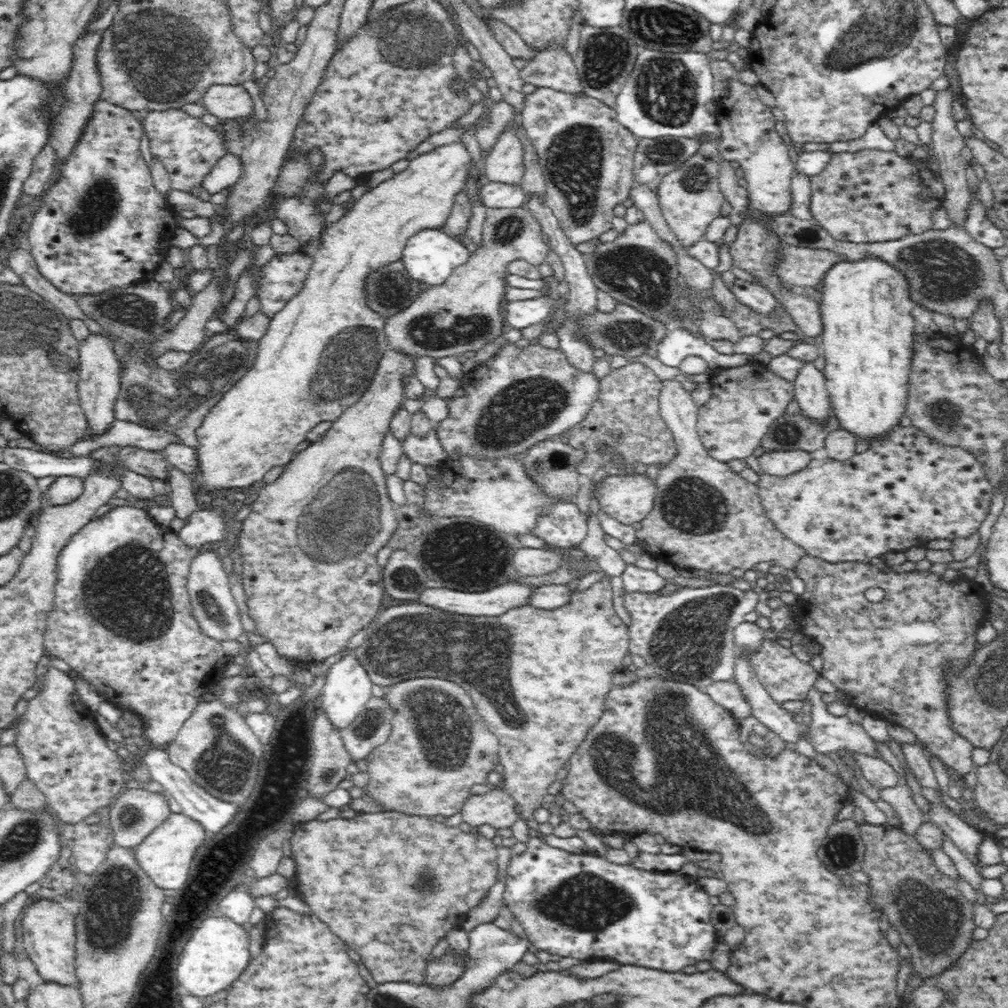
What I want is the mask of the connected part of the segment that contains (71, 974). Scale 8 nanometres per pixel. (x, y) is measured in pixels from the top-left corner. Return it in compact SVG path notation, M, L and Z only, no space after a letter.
M36 902L28 910L23 911L22 918L22 938L23 947L27 956L36 965L38 973L42 976L43 982L56 983L61 985L77 986L78 977L76 974L76 932L74 932L74 916L68 916L64 910L64 934L54 934L54 926L58 924L58 914L60 906L54 902Z

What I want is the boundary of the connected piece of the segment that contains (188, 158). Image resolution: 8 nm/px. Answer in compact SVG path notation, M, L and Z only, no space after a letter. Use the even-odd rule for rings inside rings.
M182 109L144 112L141 120L144 136L153 159L158 159L168 172L171 188L185 193L202 193L204 178L227 152L225 136L216 127L206 125Z

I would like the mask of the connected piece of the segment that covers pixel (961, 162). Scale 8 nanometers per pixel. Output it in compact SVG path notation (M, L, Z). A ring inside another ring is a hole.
M944 89L937 92L936 100L933 104L936 109L936 116L931 122L932 142L929 145L937 156L939 165L939 174L945 187L945 196L942 198L942 208L946 209L946 215L950 219L950 226L964 227L968 218L968 209L971 203L968 184L966 180L965 164L966 160L962 156L962 149L965 145L965 139L956 129L956 120L952 117L953 92Z

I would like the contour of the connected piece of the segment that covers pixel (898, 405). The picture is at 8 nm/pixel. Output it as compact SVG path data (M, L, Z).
M866 256L860 262L844 262L832 265L823 278L822 302L822 347L825 367L826 389L830 408L838 419L840 428L854 434L868 443L882 439L896 425L906 422L907 400L909 397L909 374L913 356L914 320L911 316L916 302L910 298L906 276L898 268Z

